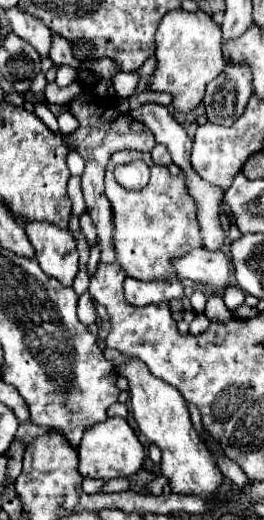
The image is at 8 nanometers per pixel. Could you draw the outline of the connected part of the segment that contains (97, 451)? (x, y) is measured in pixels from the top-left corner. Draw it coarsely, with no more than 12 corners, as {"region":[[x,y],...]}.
{"region":[[124,418],[86,430],[78,472],[104,482],[142,468],[144,448]]}

